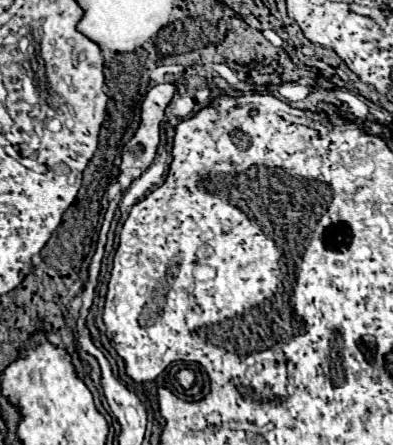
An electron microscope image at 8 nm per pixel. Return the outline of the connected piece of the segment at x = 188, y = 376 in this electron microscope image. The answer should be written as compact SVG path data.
M181 369L181 371L175 373L175 379L181 385L181 389L187 391L187 389L191 389L195 385L195 371L193 369Z

